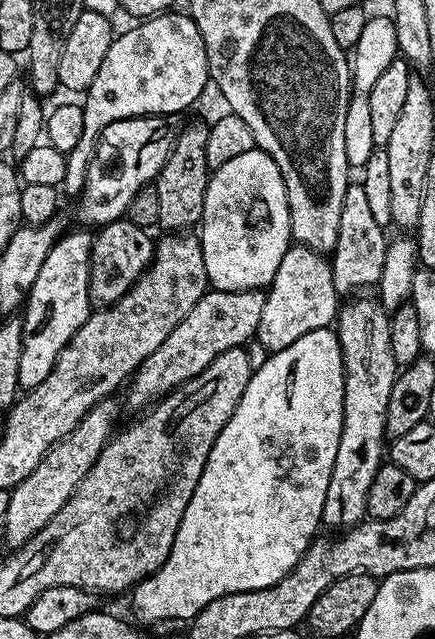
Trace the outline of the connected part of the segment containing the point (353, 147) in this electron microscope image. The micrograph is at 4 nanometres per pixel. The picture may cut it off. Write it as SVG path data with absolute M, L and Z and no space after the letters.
M369 16L364 25L360 41L354 47L351 58L351 97L348 113L344 119L344 149L345 156L351 168L361 169L366 166L368 158L376 149L373 142L372 111L370 92L377 79L385 72L390 64L399 56L398 42L396 41L395 23L391 16Z

